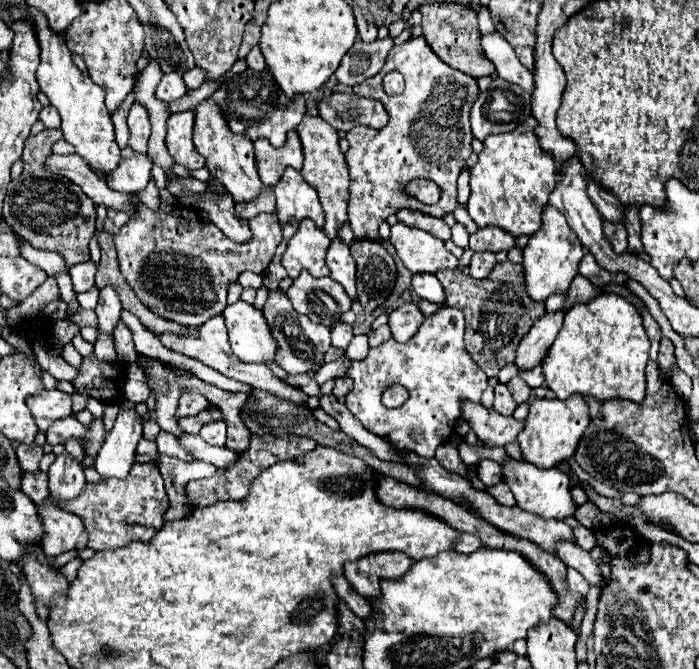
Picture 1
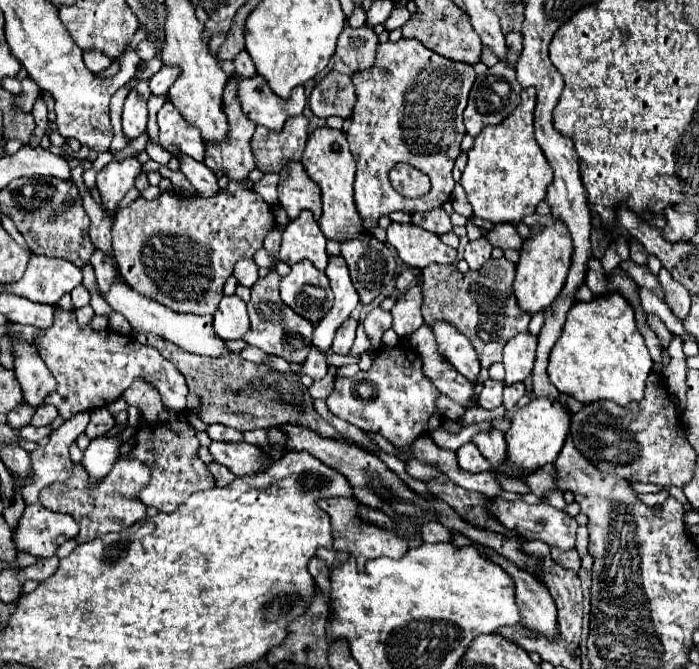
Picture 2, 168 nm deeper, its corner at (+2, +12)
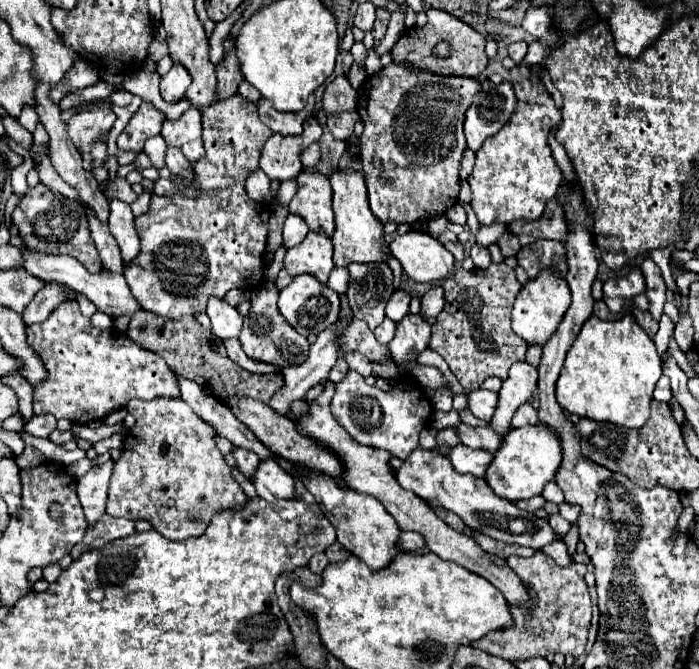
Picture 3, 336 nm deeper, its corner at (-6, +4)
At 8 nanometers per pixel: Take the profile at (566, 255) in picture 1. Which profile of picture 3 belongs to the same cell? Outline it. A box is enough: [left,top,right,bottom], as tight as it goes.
[512,268,570,344]

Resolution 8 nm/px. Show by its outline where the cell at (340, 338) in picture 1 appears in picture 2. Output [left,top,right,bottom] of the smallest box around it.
[332,318,358,356]

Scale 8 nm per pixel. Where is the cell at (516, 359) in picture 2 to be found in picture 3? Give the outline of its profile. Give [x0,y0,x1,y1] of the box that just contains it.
[490,360,538,436]

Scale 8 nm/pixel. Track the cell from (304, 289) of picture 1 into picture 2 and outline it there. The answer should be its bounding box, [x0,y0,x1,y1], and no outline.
[280,260,332,324]

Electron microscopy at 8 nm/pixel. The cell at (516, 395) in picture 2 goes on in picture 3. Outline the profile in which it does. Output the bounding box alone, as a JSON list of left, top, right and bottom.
[512,402,538,428]

